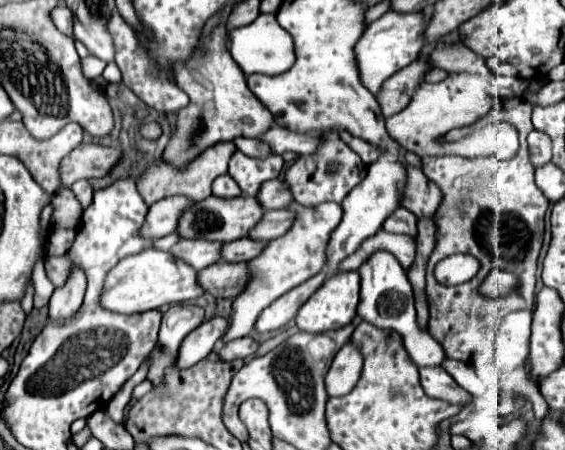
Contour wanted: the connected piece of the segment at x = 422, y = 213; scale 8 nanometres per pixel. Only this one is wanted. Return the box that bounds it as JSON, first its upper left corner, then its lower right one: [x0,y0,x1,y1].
[401,165,441,219]

